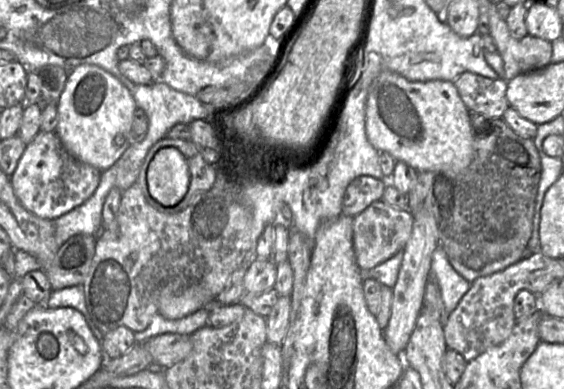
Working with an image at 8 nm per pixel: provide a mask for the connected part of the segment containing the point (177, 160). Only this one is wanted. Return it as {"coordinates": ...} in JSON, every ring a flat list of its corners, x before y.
{"coordinates":[[174,148,160,149,152,160,144,160,136,183,145,196,151,196,165,207,176,206,190,183,187,161]]}

